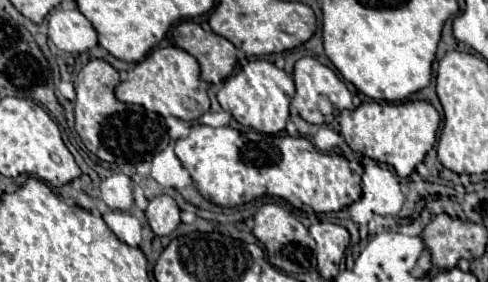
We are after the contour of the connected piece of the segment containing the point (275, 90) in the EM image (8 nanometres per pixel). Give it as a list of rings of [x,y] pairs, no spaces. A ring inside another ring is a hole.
[[[256,59],[244,65],[236,75],[228,77],[218,91],[218,103],[224,111],[232,113],[232,117],[246,127],[252,127],[262,133],[280,133],[286,127],[288,121],[288,105],[290,105],[290,93],[294,93],[292,77],[278,69],[274,63]]]

